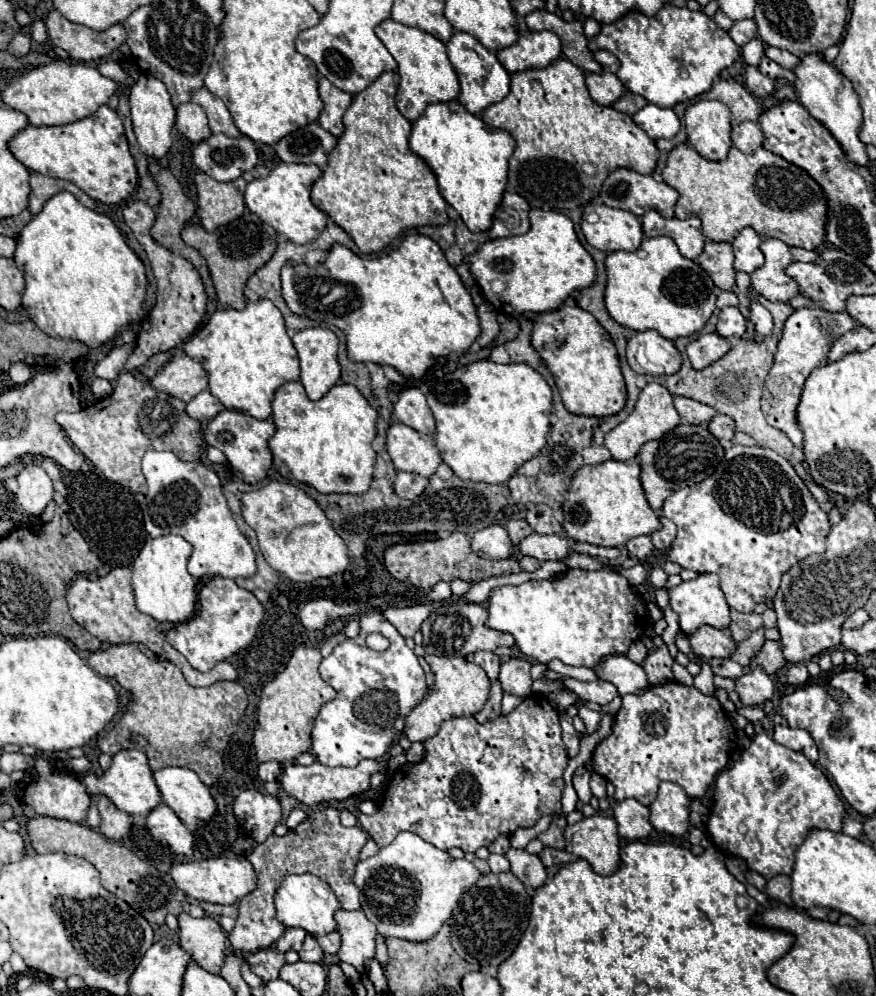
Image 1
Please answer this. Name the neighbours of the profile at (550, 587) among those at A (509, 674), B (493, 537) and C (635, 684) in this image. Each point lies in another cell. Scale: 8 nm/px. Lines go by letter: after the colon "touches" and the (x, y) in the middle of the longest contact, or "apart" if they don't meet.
A: touches (526, 657)
B: apart
C: touches (609, 655)

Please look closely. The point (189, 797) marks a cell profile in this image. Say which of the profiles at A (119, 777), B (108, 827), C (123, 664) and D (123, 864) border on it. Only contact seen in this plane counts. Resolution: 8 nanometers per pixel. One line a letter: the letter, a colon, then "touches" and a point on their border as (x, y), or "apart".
A: touches (156, 786)
B: apart
C: touches (185, 767)
D: apart

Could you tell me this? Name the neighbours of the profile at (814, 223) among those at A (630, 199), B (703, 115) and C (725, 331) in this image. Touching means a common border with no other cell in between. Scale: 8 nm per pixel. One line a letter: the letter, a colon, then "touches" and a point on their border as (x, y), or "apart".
A: touches (673, 189)
B: touches (705, 157)
C: apart

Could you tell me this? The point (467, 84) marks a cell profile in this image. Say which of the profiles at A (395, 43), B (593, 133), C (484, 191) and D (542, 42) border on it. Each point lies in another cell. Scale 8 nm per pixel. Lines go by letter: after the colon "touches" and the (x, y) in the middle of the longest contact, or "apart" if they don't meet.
A: touches (453, 69)
B: touches (502, 99)
C: touches (467, 109)
D: touches (501, 64)

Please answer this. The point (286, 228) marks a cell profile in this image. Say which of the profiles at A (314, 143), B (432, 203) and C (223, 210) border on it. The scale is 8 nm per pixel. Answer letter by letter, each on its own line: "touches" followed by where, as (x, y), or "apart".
A: touches (302, 163)
B: touches (313, 202)
C: touches (243, 194)

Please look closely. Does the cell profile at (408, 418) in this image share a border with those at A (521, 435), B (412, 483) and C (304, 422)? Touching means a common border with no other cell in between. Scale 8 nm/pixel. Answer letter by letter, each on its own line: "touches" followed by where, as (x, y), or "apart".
A: touches (431, 413)
B: apart
C: apart

